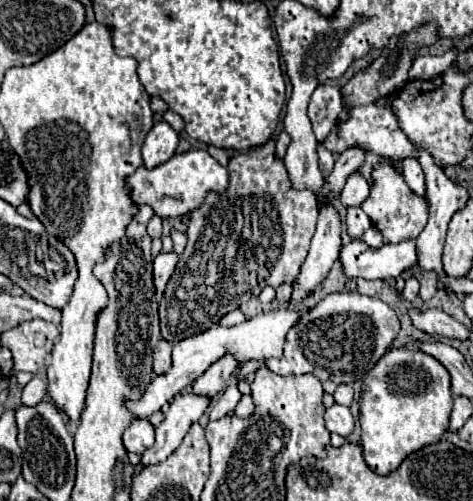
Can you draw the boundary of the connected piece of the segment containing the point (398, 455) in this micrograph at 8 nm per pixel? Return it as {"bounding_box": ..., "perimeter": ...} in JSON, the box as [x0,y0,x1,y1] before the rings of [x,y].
{"bounding_box":[360,349,452,475],"perimeter":[[[390,349],[362,383],[360,425],[368,467],[380,475],[392,473],[410,453],[440,441],[448,429],[452,393],[448,371],[418,349]]]}

